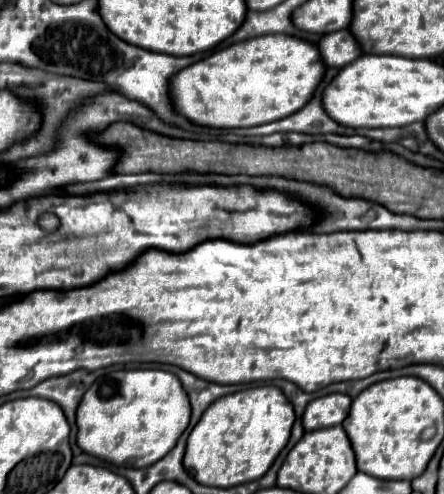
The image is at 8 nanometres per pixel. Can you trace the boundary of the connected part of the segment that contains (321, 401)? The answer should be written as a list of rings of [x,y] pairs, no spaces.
[[[329,393],[317,397],[307,405],[303,413],[303,427],[307,431],[313,431],[339,425],[347,417],[349,407],[351,407],[351,397],[343,393]]]

